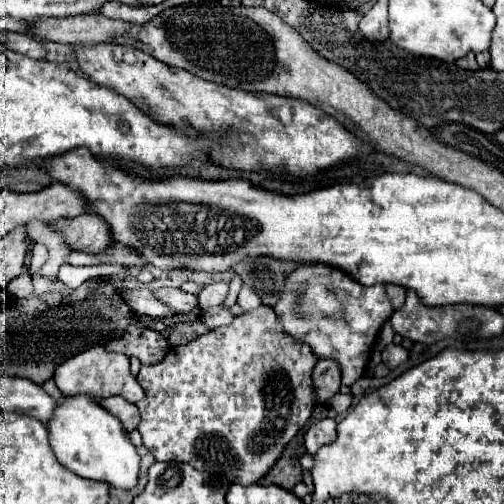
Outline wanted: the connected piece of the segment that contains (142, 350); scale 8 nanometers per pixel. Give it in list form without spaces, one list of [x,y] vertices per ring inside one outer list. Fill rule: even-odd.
[[[130,327],[120,339],[112,339],[106,349],[124,353],[126,357],[138,357],[142,365],[156,365],[170,351],[168,339],[162,333],[140,327]]]

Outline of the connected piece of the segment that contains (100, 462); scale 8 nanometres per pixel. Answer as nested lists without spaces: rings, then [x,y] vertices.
[[[90,395],[66,397],[58,403],[46,429],[56,459],[72,473],[94,481],[104,481],[118,489],[136,487],[140,467],[136,447],[130,443],[124,425],[110,411],[104,411],[104,407],[100,407],[100,403]]]

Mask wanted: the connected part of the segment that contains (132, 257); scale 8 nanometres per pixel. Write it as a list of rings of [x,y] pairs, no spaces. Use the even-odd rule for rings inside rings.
[[[114,245],[114,247],[108,247],[104,253],[100,253],[102,257],[102,263],[108,263],[108,265],[122,265],[122,267],[130,267],[130,269],[142,269],[144,267],[144,259],[124,247],[124,245]]]

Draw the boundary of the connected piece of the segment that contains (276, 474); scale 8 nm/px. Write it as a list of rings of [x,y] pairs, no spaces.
[[[298,433],[290,445],[286,447],[284,455],[280,457],[280,461],[272,467],[272,471],[262,479],[262,483],[270,485],[280,485],[284,489],[292,489],[296,483],[302,481],[302,467],[300,467],[300,457],[306,453],[304,447],[304,437],[302,433]]]

